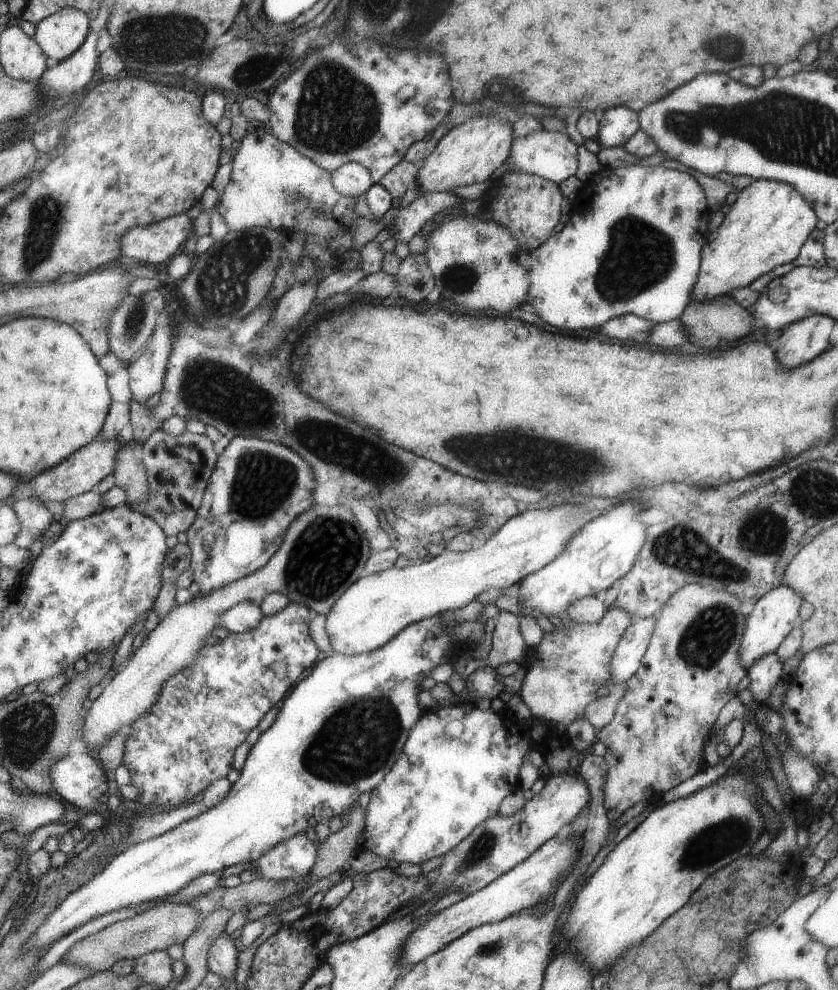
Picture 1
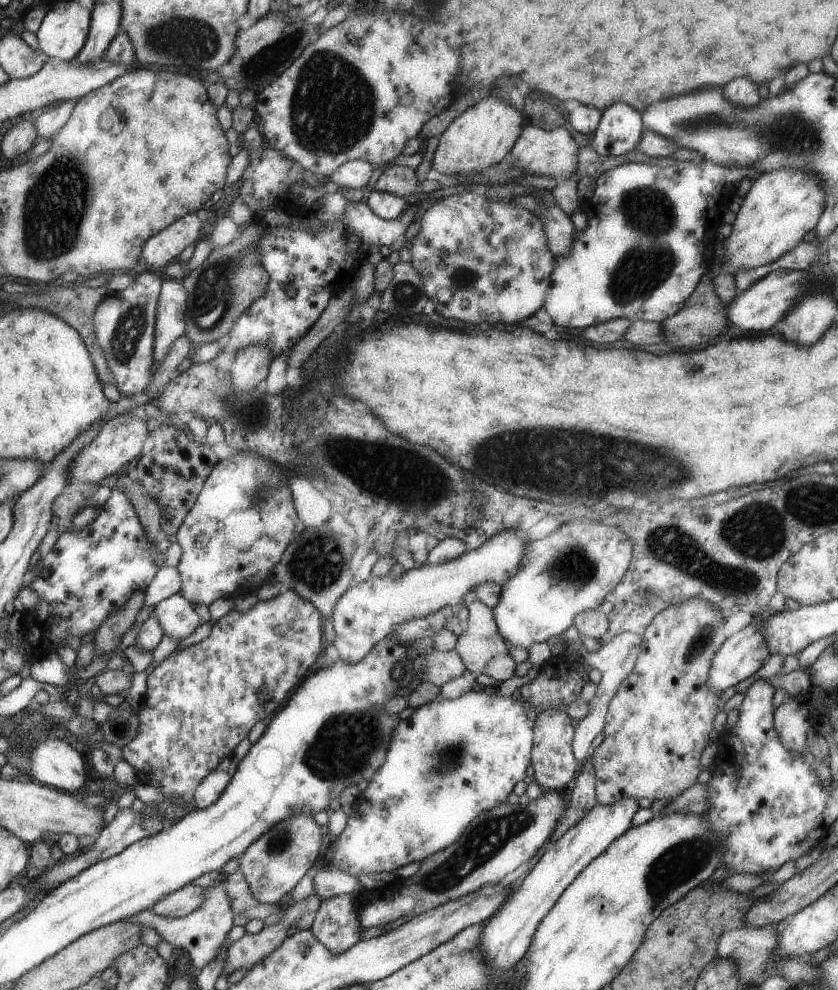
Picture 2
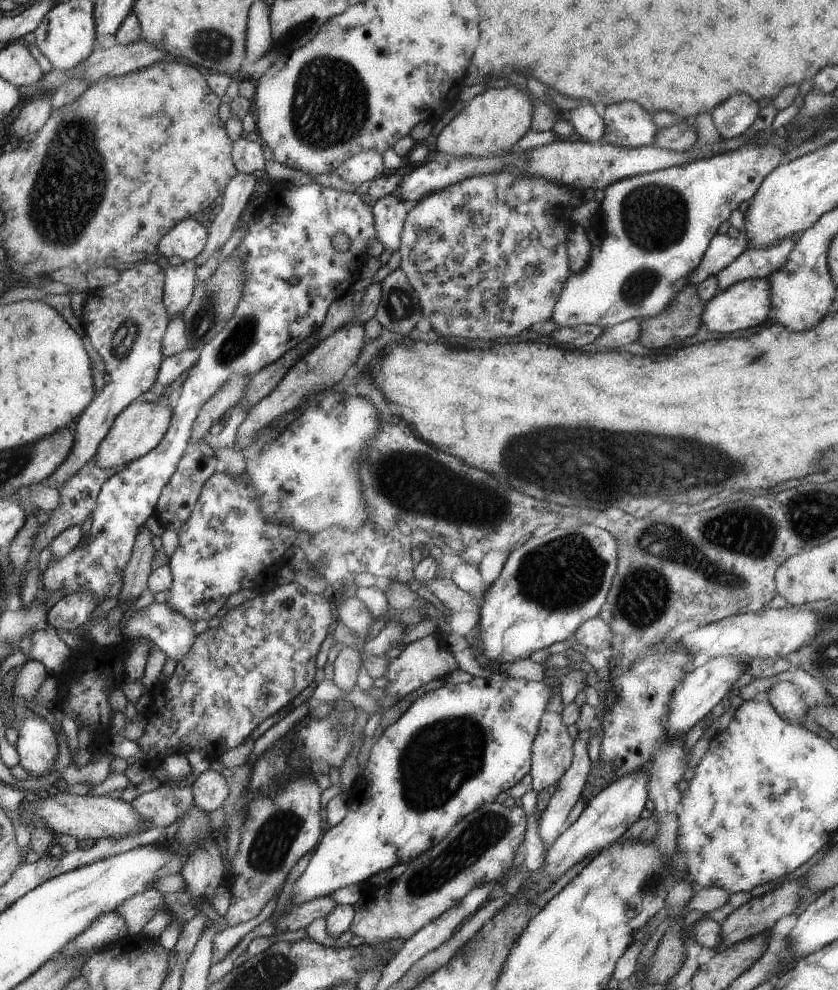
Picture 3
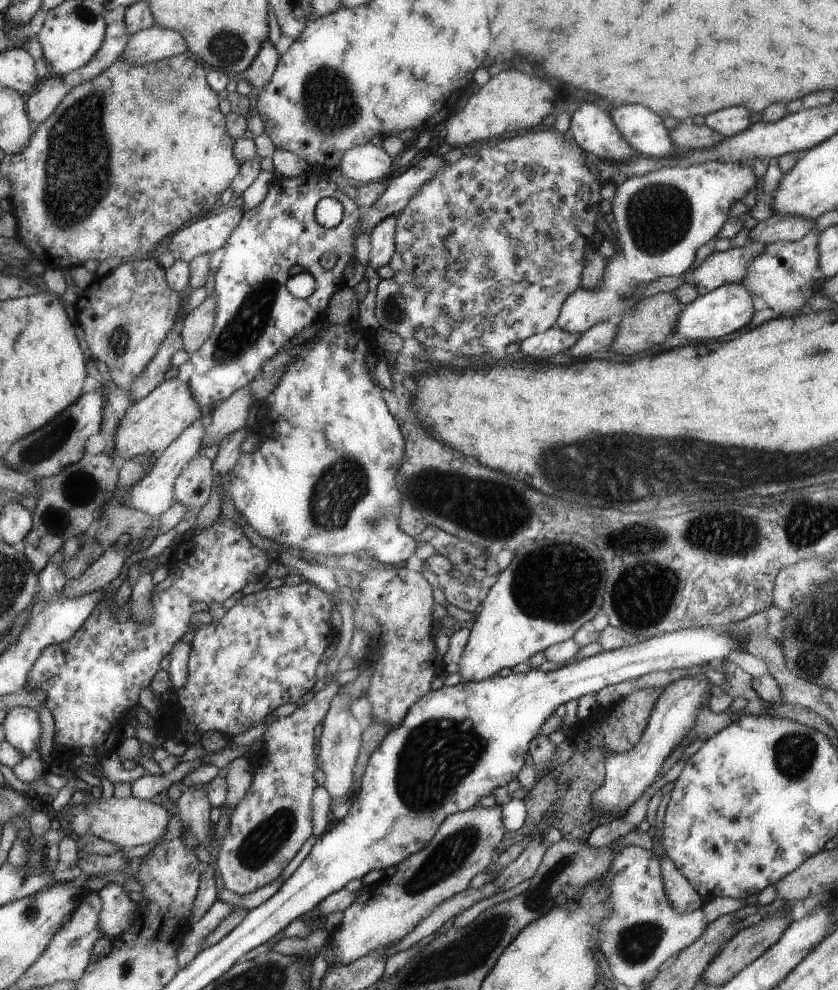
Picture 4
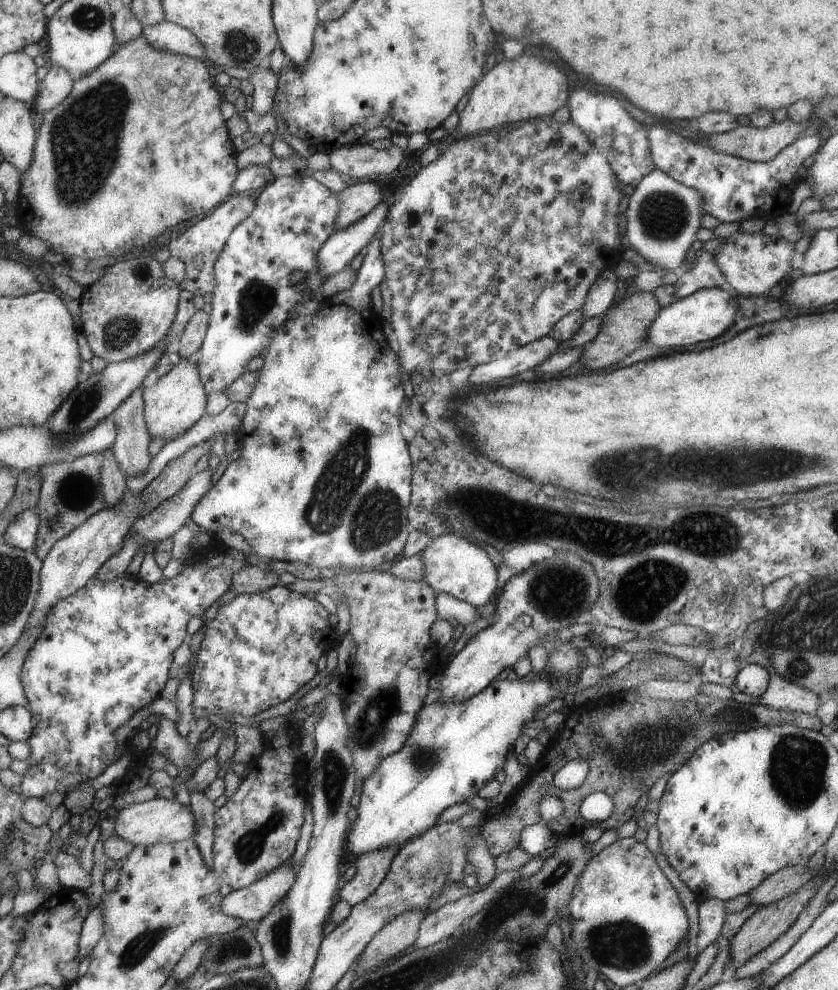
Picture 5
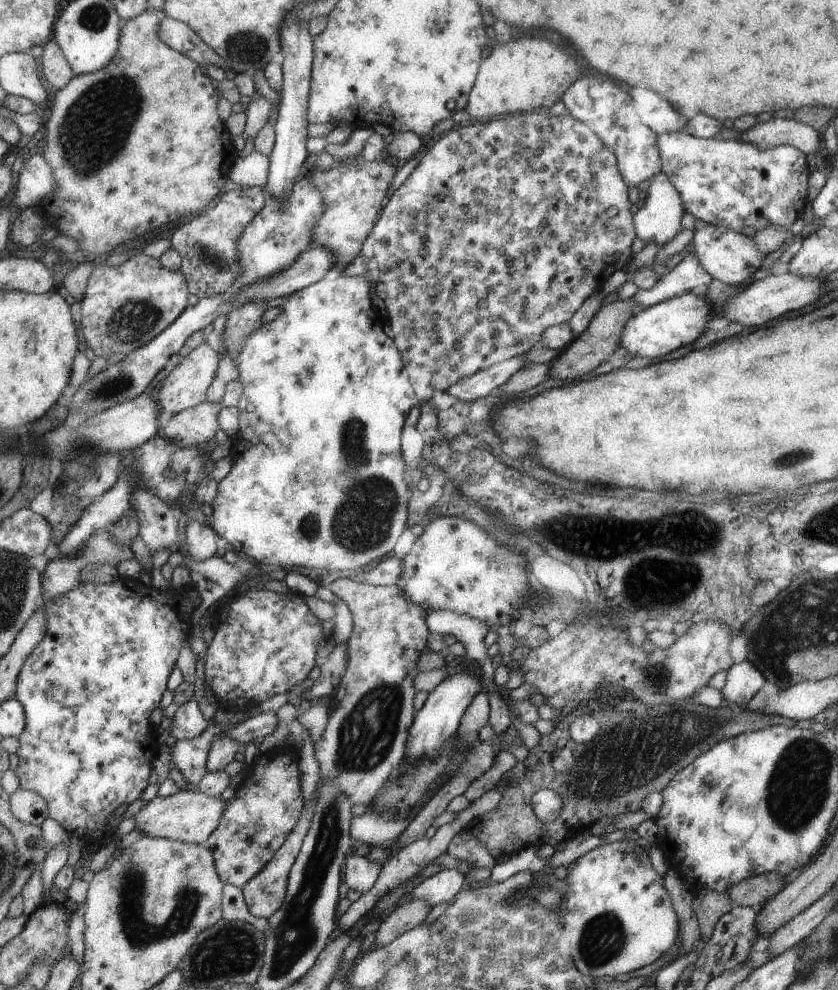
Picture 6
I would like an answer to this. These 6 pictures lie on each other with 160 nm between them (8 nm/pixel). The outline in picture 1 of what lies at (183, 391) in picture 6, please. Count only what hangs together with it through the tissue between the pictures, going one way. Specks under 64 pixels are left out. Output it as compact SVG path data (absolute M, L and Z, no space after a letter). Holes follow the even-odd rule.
M122 438L110 441L95 439L90 445L79 449L77 453L73 453L66 461L61 462L53 469L47 469L38 474L37 478L31 480L31 496L39 499L42 503L59 502L63 505L64 502L73 497L93 490L103 478L107 478L114 472L117 453L121 445L125 443Z

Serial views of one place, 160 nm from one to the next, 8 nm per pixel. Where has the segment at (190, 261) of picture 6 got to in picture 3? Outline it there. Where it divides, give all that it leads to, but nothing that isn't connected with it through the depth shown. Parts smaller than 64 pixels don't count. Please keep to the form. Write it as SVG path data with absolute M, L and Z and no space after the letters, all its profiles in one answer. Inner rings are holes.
M182 220L159 243L159 254L166 258L180 256L185 261L195 259L205 250L210 229L197 220Z

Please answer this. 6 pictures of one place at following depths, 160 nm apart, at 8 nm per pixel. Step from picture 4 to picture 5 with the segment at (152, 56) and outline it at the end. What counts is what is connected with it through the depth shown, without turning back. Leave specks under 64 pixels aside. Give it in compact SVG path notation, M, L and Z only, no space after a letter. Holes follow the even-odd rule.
M171 21L144 27L144 37L150 45L160 51L187 55L193 58L206 58L205 47L197 35L188 28Z

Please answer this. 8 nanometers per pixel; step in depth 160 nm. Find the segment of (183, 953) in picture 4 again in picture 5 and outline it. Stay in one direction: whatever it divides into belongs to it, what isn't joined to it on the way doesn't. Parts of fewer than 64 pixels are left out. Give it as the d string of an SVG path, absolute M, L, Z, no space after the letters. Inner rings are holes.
M288 863L279 865L270 875L253 885L234 889L222 900L222 911L230 917L243 919L246 923L258 923L277 906L291 888L295 875Z

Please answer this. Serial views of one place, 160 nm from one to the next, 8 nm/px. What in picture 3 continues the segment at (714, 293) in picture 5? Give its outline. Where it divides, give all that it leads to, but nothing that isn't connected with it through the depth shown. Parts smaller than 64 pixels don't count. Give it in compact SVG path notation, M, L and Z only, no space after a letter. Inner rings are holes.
M767 278L736 282L724 291L719 291L705 303L704 312L700 317L700 326L703 325L703 328L711 332L723 332L723 334L759 326L765 322L767 314L770 314L771 294L771 286Z

